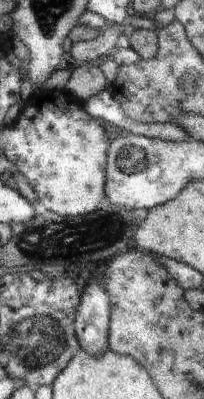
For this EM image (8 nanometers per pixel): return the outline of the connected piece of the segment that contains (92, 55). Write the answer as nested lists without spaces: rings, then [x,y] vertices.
[[[129,22],[114,23],[112,27],[93,40],[73,42],[68,56],[82,63],[94,63],[100,57],[110,54],[119,37],[130,37],[134,30],[135,28]]]

